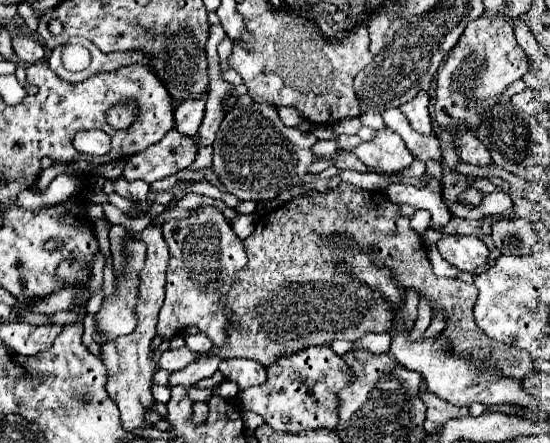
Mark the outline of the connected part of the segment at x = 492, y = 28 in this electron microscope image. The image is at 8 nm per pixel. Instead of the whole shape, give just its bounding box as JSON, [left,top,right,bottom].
[436,18,526,130]

